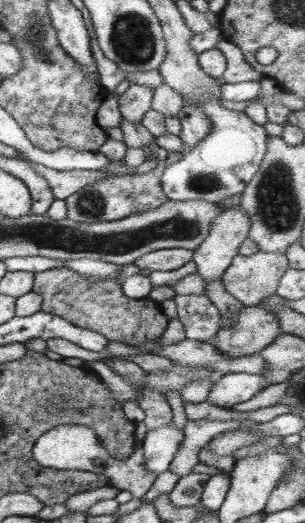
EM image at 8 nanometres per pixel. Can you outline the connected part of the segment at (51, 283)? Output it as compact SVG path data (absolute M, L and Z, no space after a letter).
M61 267L35 272L32 291L42 296L43 312L56 314L79 328L94 330L108 342L125 342L133 346L149 341L155 343L163 337L168 316L162 311L161 304L149 296L139 299L125 296L120 282L115 278L90 280L84 274Z

